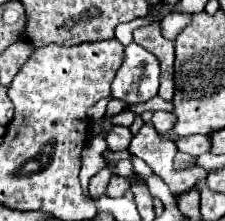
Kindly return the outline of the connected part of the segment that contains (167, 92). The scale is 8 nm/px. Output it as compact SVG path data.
M161 20L151 22L149 26L141 26L133 32L133 40L141 44L143 48L149 48L149 52L157 54L161 62L161 86L159 96L163 100L173 100L175 88L173 88L173 42L167 40L161 34Z

